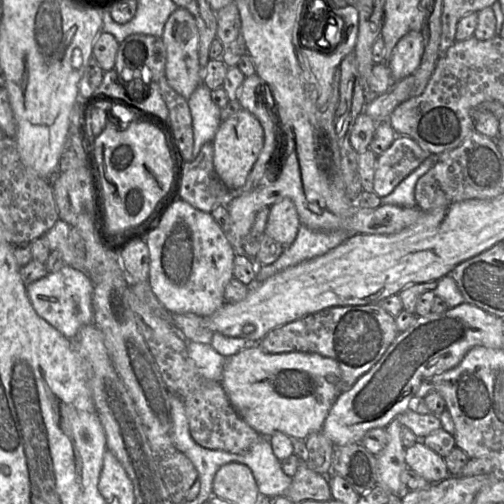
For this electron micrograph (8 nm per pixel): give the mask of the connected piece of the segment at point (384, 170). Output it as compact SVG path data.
M397 135L393 144L378 156L374 192L386 197L416 171L430 153L408 135Z

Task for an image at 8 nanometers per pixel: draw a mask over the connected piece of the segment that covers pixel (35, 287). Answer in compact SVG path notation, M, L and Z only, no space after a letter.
M66 265L27 285L27 294L36 313L70 340L83 326L93 323L93 290L87 273Z

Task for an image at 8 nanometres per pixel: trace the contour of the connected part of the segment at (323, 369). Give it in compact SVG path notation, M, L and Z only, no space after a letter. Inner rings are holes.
M257 344L226 358L220 382L235 411L261 436L280 432L299 440L321 431L332 404L342 393L342 374L335 360L316 353L270 354Z

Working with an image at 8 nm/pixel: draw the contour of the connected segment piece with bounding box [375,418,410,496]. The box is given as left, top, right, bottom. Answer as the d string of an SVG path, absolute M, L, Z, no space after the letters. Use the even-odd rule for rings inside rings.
M394 418L385 428L387 444L376 456L377 475L376 485L387 491L402 496L407 489L402 483L400 475L407 467L405 462L405 448L401 442L402 424Z

